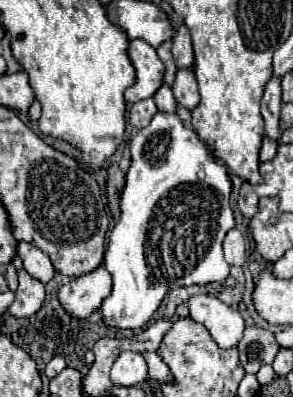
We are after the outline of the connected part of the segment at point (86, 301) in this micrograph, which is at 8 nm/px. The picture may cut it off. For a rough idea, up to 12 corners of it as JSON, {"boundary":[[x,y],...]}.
{"boundary":[[104,265],[58,291],[78,319],[90,317],[112,291]]}

